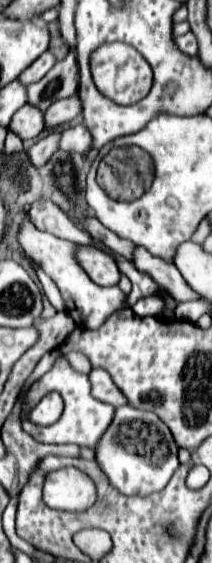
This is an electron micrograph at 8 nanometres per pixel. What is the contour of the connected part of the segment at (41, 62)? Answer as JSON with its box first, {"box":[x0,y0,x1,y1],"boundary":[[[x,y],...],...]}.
{"box":[17,52,55,86],"boundary":[[[45,52],[41,58],[37,58],[25,72],[21,72],[21,78],[17,78],[17,80],[21,80],[25,86],[29,86],[29,84],[33,84],[33,82],[39,82],[51,68],[53,68],[53,64],[55,64],[55,58],[53,58],[53,54],[51,52]]]}

